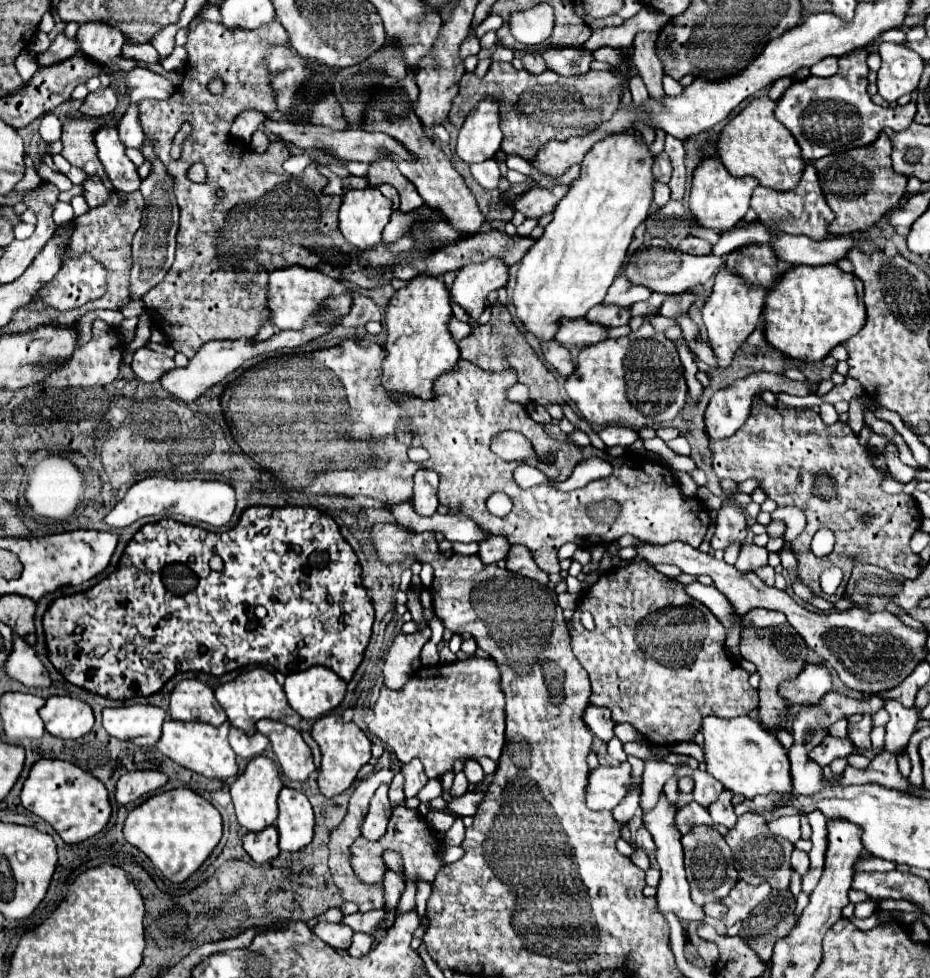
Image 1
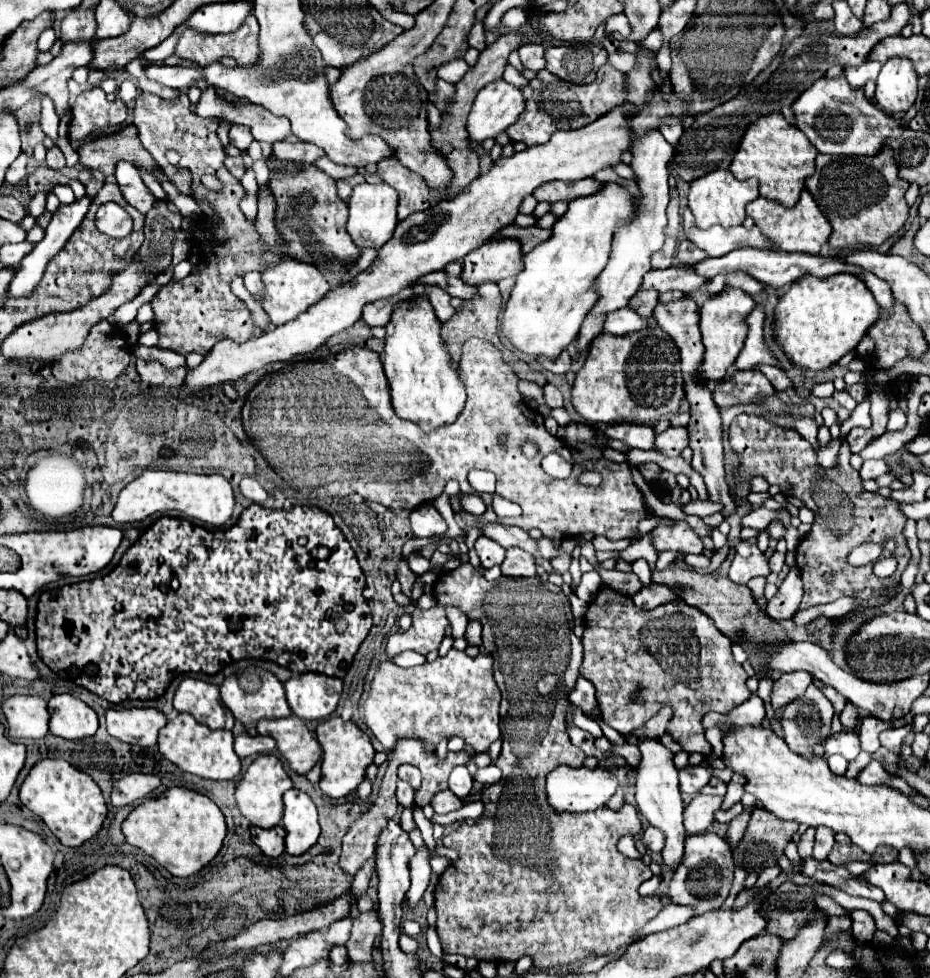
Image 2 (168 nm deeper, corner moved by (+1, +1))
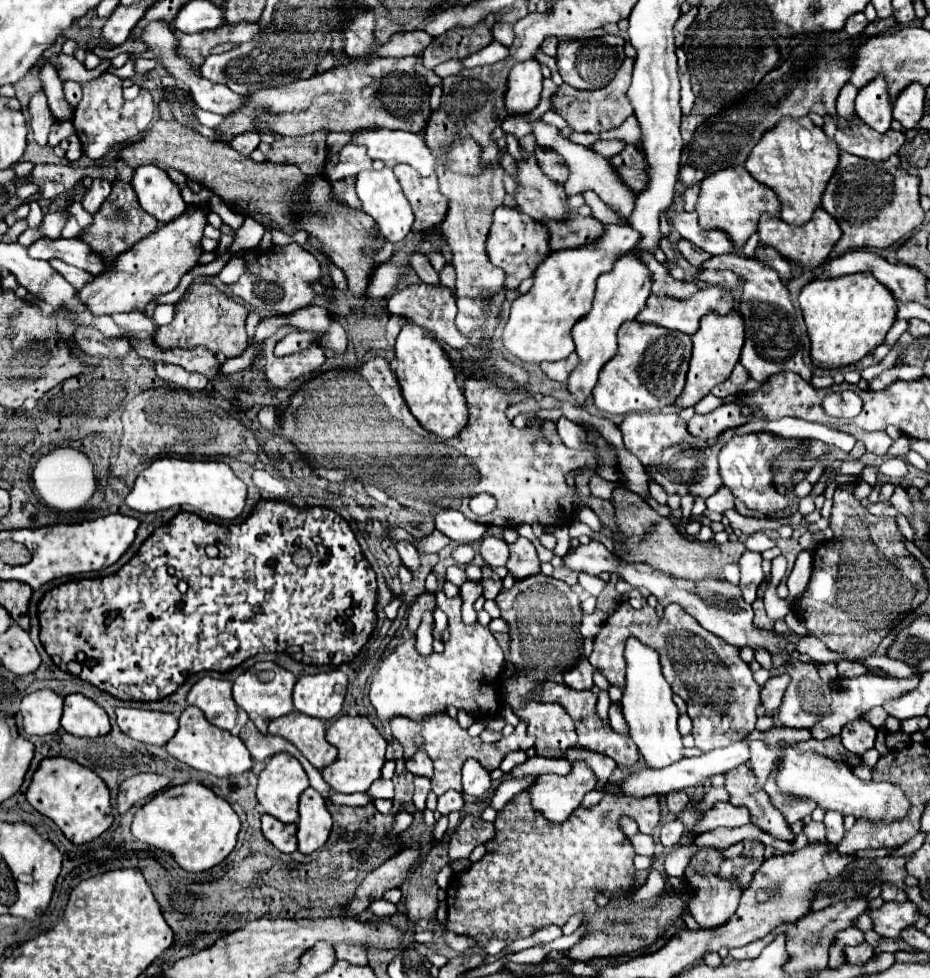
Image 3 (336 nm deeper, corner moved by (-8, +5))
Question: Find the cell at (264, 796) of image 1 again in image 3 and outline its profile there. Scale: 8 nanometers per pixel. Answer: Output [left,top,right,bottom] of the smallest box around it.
[256,754,308,824]

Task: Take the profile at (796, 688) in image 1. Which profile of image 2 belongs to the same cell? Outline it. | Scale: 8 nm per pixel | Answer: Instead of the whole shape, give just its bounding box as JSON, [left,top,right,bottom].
[771,672,813,710]

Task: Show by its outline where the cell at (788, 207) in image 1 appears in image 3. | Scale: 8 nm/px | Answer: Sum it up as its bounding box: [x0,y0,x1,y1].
[758,208,842,270]

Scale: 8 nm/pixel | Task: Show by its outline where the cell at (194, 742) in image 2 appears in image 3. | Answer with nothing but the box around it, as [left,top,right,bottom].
[166,706,252,776]

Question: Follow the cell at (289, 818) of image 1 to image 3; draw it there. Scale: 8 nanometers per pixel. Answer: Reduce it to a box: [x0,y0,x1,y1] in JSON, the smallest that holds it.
[298,788,332,854]

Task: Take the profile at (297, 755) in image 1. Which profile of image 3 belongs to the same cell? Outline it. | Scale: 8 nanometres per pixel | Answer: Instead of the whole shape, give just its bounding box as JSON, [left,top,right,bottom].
[268,712,336,770]

